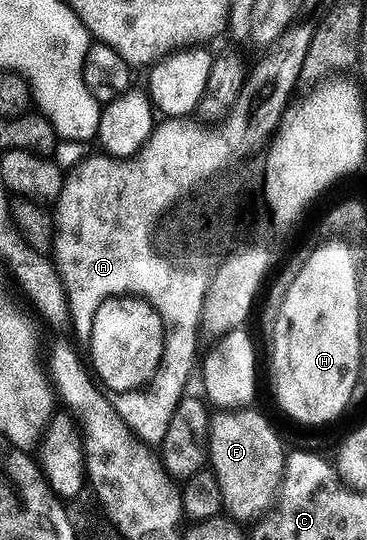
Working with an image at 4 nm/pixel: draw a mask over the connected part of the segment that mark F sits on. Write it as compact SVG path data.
M247 408L222 412L210 423L208 466L218 482L221 509L238 524L257 523L274 509L288 457L287 451L282 451L282 442L273 424L256 411Z

